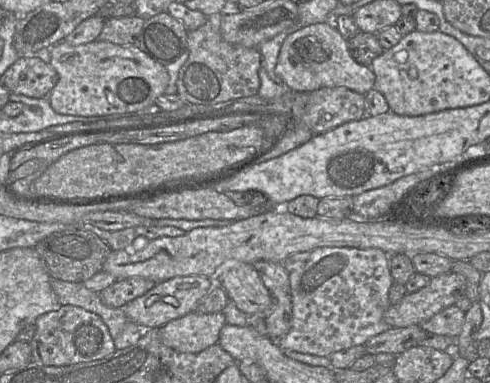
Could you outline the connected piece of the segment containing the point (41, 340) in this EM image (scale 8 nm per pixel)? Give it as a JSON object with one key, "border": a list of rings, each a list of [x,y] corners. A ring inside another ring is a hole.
{"border":[[[65,305],[37,318],[35,335],[30,342],[32,362],[43,366],[67,366],[102,359],[115,350],[114,339],[103,320],[80,307]]]}

